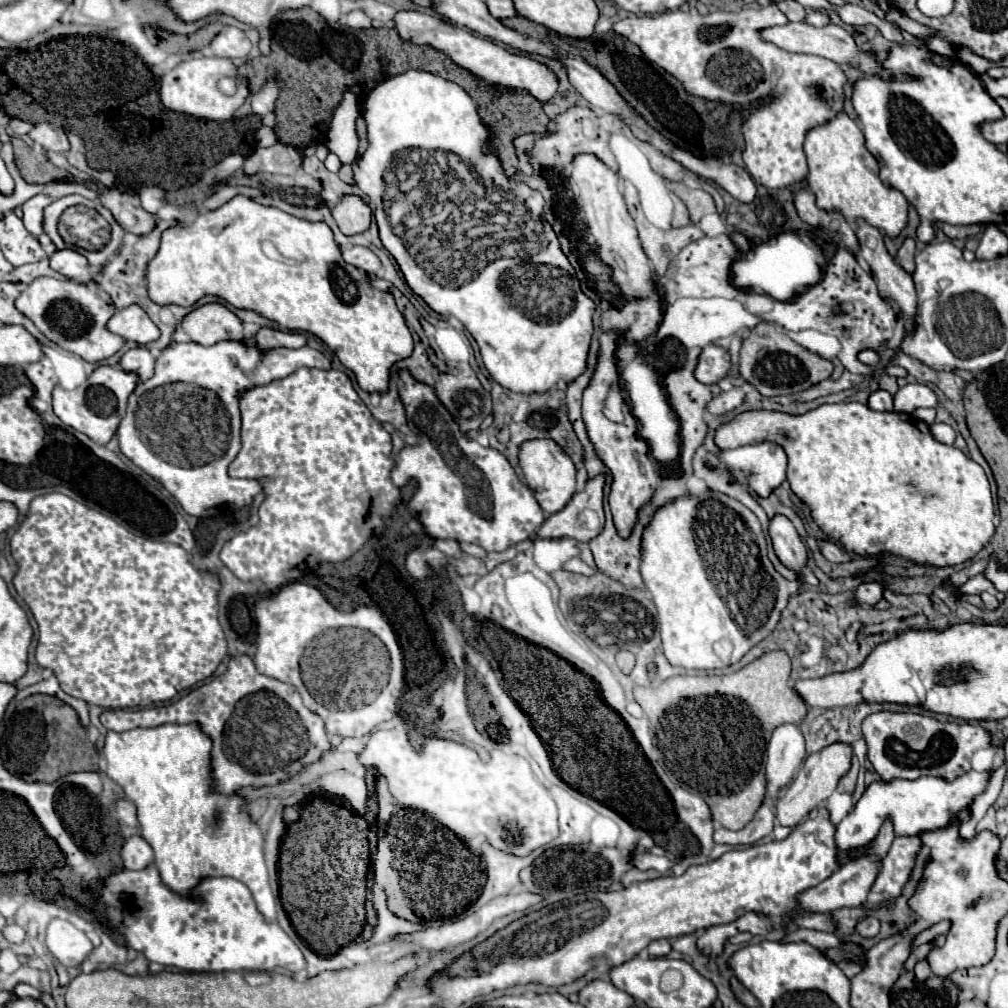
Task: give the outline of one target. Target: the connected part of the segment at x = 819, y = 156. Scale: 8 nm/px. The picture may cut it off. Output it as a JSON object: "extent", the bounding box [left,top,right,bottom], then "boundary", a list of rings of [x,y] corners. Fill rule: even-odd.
{"extent":[805,113,907,239],"boundary":[[[839,113],[823,127],[815,127],[805,139],[807,157],[807,185],[817,197],[817,207],[827,213],[841,213],[847,223],[863,219],[877,227],[887,237],[895,239],[907,227],[907,199],[899,191],[891,191],[879,179],[879,163],[865,149],[865,139],[859,125],[847,115]]]}

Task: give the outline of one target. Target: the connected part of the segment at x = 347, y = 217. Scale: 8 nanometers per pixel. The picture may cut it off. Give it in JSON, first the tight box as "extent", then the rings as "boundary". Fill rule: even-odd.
{"extent":[331,195,371,235],"boundary":[[[345,195],[331,213],[343,235],[359,235],[371,225],[371,209],[355,195]]]}

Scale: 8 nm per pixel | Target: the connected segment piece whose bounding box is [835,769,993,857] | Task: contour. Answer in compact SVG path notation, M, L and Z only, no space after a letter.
M967 771L955 779L945 777L933 777L923 775L919 779L893 779L893 781L873 781L861 799L855 803L851 813L843 817L843 821L837 825L835 841L839 843L839 851L843 851L843 857L849 855L851 849L871 843L881 825L885 821L893 823L895 835L919 835L923 831L935 831L947 827L953 819L959 819L959 813L963 809L971 809L971 803L977 795L981 795L991 779L993 771Z

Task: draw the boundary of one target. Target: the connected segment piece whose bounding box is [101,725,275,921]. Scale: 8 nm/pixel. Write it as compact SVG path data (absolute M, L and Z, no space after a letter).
M161 725L153 729L131 729L125 733L107 731L101 755L105 759L105 773L123 787L127 797L137 805L137 817L141 823L143 839L155 851L155 867L161 883L177 893L189 895L191 889L205 877L233 877L249 887L257 909L265 921L275 921L275 897L269 887L263 835L255 821L243 811L243 803L237 797L211 793L211 769L209 769L211 739L195 725Z

